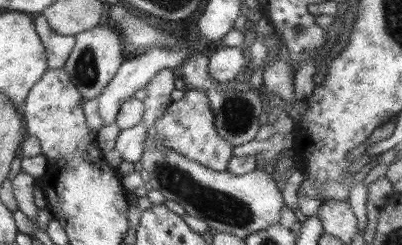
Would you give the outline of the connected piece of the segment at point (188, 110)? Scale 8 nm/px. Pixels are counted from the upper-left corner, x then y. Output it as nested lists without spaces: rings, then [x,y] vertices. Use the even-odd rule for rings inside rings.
[[[187,90],[183,98],[172,101],[166,112],[153,124],[147,133],[145,149],[148,144],[163,144],[178,154],[185,156],[188,160],[193,160],[207,166],[216,172],[227,170],[229,160],[233,156],[233,148],[228,144],[214,126],[214,113],[209,105],[209,98],[205,90]]]

